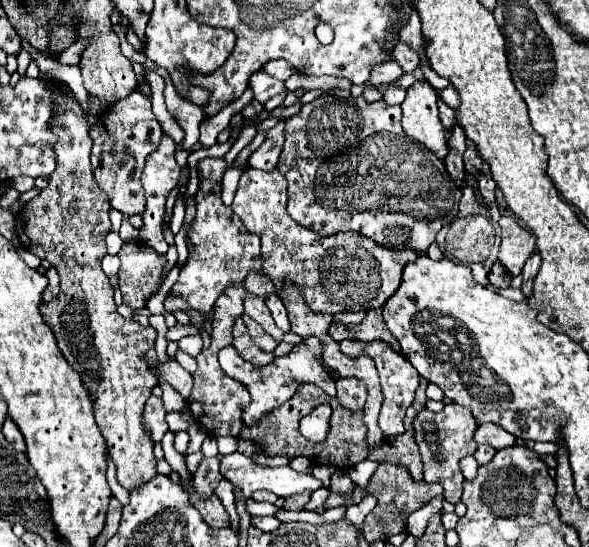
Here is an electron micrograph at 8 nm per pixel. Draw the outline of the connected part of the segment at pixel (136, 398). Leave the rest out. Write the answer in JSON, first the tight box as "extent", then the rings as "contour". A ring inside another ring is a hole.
{"extent":[17,93,157,489],"contour":[[[55,93],[57,111],[51,121],[53,133],[57,133],[57,169],[49,175],[49,185],[39,193],[39,197],[25,203],[21,213],[17,215],[17,235],[27,251],[37,255],[39,259],[47,259],[61,277],[61,291],[53,305],[41,305],[43,321],[55,333],[57,345],[63,357],[75,367],[81,375],[81,381],[93,401],[93,415],[95,421],[107,441],[107,449],[117,465],[117,479],[125,489],[133,489],[143,485],[151,477],[157,475],[155,471],[155,455],[153,455],[153,441],[143,423],[143,405],[149,399],[157,379],[147,371],[147,363],[143,355],[155,347],[157,331],[147,325],[143,327],[135,319],[125,319],[117,313],[117,305],[113,301],[113,285],[109,277],[101,269],[101,259],[107,255],[105,249],[105,235],[111,231],[109,223],[109,201],[105,193],[93,181],[93,167],[91,167],[91,137],[89,137],[89,123],[81,117],[81,107],[73,93],[65,101],[61,93]]]}

